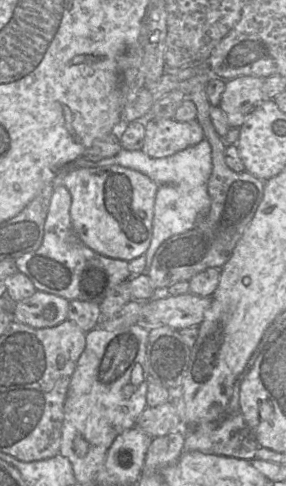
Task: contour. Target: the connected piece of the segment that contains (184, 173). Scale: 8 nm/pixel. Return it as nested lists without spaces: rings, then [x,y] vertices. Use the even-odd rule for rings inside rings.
[[[204,138],[198,144],[163,158],[149,157],[142,150],[122,148],[116,155],[100,161],[91,161],[84,157],[78,161],[78,167],[109,165],[119,165],[139,171],[148,176],[158,186],[154,203],[152,238],[144,254],[146,257],[145,271],[147,271],[158,247],[170,237],[193,229],[197,225],[199,217],[201,215],[205,216],[205,212],[209,209],[211,198],[208,194],[208,180],[212,173],[211,145]]]

